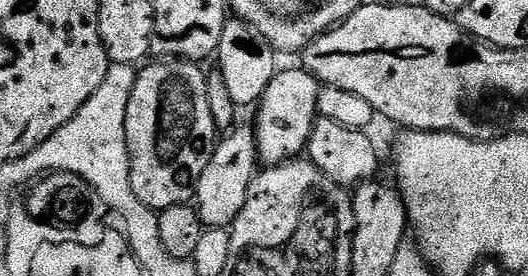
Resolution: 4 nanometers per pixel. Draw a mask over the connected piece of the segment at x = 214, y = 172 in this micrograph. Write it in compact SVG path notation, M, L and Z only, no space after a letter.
M234 127L214 147L213 154L209 157L207 166L197 183L195 207L205 228L228 229L233 225L235 218L239 218L239 210L243 210L247 202L253 177L259 171L257 133L252 127L241 127Z

